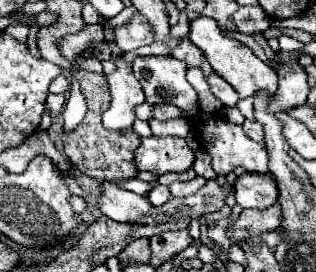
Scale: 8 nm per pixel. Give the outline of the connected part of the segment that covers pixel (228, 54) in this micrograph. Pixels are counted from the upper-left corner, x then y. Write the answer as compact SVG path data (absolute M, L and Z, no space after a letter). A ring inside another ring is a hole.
M206 16L190 20L190 34L188 34L188 38L190 38L190 42L194 42L204 52L204 56L210 62L212 70L218 76L222 76L242 98L256 96L256 92L260 92L260 90L268 90L270 94L276 92L276 88L278 88L276 72L268 64L264 64L246 44L242 44L242 42L238 42L234 38L224 36L220 26L216 24L216 20L210 20Z

